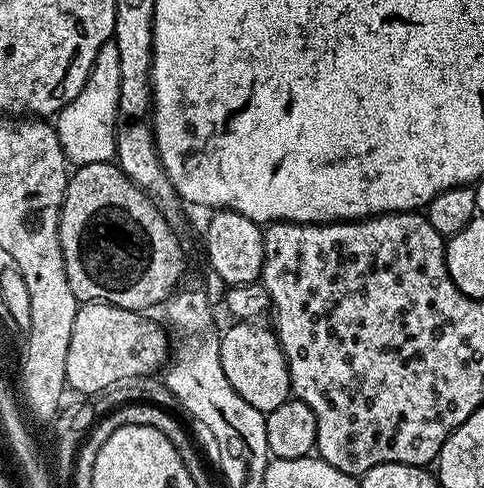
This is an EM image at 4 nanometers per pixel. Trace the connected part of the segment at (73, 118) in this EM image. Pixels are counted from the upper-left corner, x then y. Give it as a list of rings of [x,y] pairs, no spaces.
[[[109,40],[98,52],[88,73],[86,84],[72,102],[67,103],[59,114],[55,115],[56,135],[64,156],[76,166],[110,162],[116,156],[116,123],[118,121],[118,96],[122,80],[122,64],[118,56],[115,41]]]

